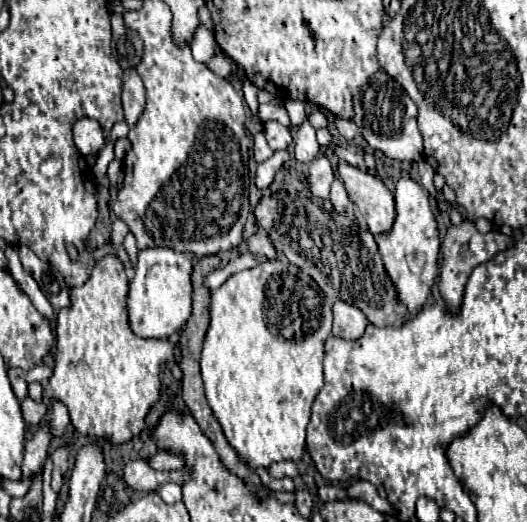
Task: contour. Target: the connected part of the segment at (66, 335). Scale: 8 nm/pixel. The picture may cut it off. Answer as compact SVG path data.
M104 257L90 273L90 279L70 291L70 307L62 309L56 317L56 367L44 397L48 401L62 401L68 407L74 429L90 439L104 439L112 445L130 441L144 431L144 419L160 397L160 371L162 363L170 363L176 357L176 345L168 339L142 339L136 337L128 325L128 277L118 257Z

